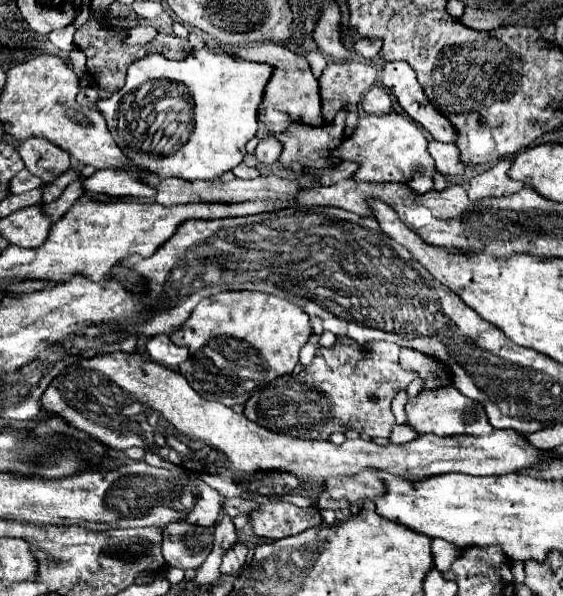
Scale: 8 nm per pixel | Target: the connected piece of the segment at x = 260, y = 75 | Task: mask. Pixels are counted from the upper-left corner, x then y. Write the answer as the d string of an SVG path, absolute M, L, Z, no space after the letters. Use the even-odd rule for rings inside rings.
M206 48L200 50L200 52L192 52L184 60L166 60L164 56L152 54L152 56L146 56L146 58L138 60L138 62L134 62L128 68L124 88L120 92L112 94L108 100L100 100L98 108L100 108L102 116L106 120L110 120L110 124L114 124L114 116L118 116L118 104L122 104L122 96L126 96L126 92L134 92L134 88L140 88L140 90L134 92L134 100L130 100L130 112L126 112L126 114L122 112L122 116L118 116L118 132L122 132L122 140L118 140L118 136L114 136L116 144L122 146L122 148L132 148L132 150L140 148L140 150L144 150L142 152L142 168L158 174L160 178L176 176L176 178L182 178L182 180L198 180L198 178L210 180L210 178L222 176L224 172L232 170L234 166L238 166L242 162L242 158L246 154L246 142L250 138L254 138L256 130L258 130L258 104L262 100L262 92L264 92L266 80L270 80L270 76L272 76L272 68L268 64L246 62L246 60L240 60L240 58L230 56L230 54L214 54L214 52L206 50ZM160 78L168 78L172 82L184 84L186 92L192 98L192 103L188 97L184 96L166 96L155 104L150 100L146 100L146 96L142 96L142 88L146 88L146 80L160 80ZM191 110L192 122L194 122L192 132L190 132L190 124L182 124L182 120L176 118L176 114L174 114L174 118L170 118L176 124L168 124L168 112L160 114L162 111L182 112Z

